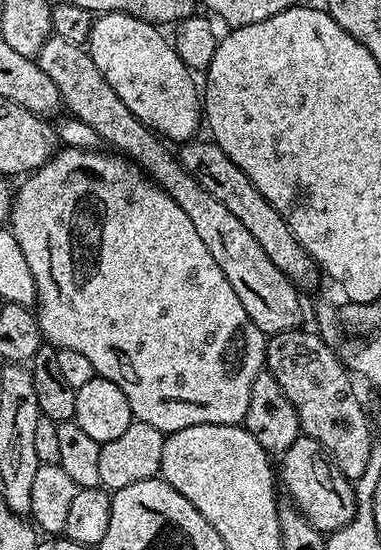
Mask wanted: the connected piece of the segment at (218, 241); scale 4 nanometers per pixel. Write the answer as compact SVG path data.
M53 33L46 45L42 45L38 62L42 73L46 73L46 77L58 85L63 106L68 107L71 114L86 121L86 125L90 125L90 129L94 129L94 133L98 133L105 144L110 143L114 146L111 148L136 163L157 187L161 187L172 200L182 205L186 217L194 221L198 237L206 241L210 257L218 261L218 269L226 273L226 281L230 281L238 301L242 301L242 309L246 309L250 321L258 325L260 332L267 337L297 330L301 326L300 318L304 315L300 308L301 292L286 277L286 273L282 273L282 269L278 269L278 265L266 257L262 245L254 241L250 229L246 229L246 225L242 225L242 221L238 221L238 217L234 217L234 213L230 213L230 209L226 209L218 197L206 193L206 189L202 189L202 185L198 185L194 176L180 164L179 158L173 152L172 155L168 152L169 144L145 123L139 123L134 113L126 109L122 97L110 89L110 81L106 81L102 69L94 65L87 46L66 41L66 37L58 37Z

